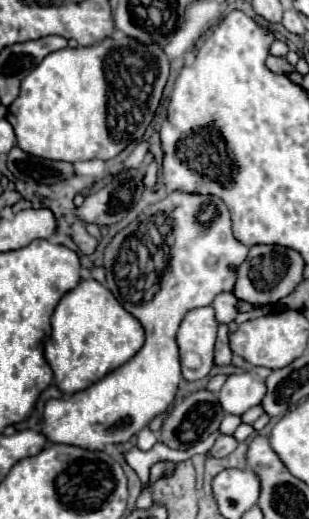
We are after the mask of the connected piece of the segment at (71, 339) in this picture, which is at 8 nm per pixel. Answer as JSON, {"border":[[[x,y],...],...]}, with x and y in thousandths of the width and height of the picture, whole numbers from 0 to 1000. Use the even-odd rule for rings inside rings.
{"border":[[[262,539],[249,555],[236,555],[197,574],[197,582],[184,586],[165,609],[165,628],[172,640],[159,659],[146,663],[146,690],[165,701],[178,721],[178,740],[204,759],[243,759],[249,751],[275,751],[288,740],[314,736],[379,705],[405,701],[430,682],[443,682],[443,674],[456,674],[469,659],[469,636],[456,620],[443,620],[443,613],[430,613],[379,582],[379,574],[353,563],[353,555],[340,555],[307,539]]]}

